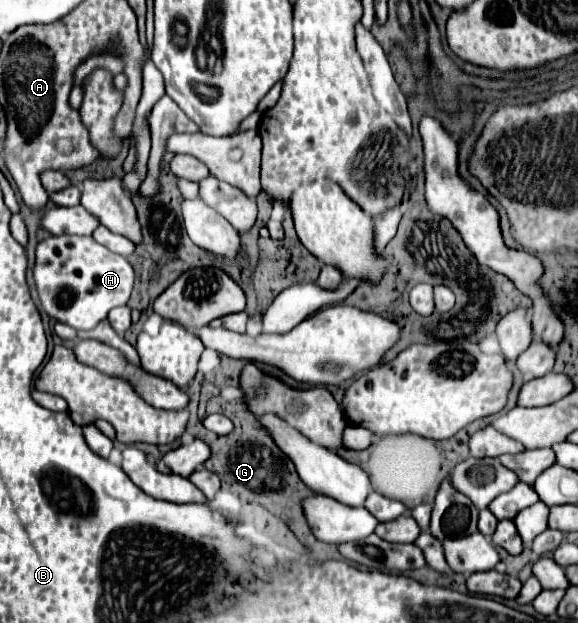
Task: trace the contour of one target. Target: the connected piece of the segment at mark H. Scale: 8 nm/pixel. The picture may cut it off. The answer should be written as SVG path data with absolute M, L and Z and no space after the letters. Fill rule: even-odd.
M68 234L38 242L32 276L46 314L76 330L90 330L104 320L112 308L124 306L134 284L134 270L124 256L110 252L92 236Z

